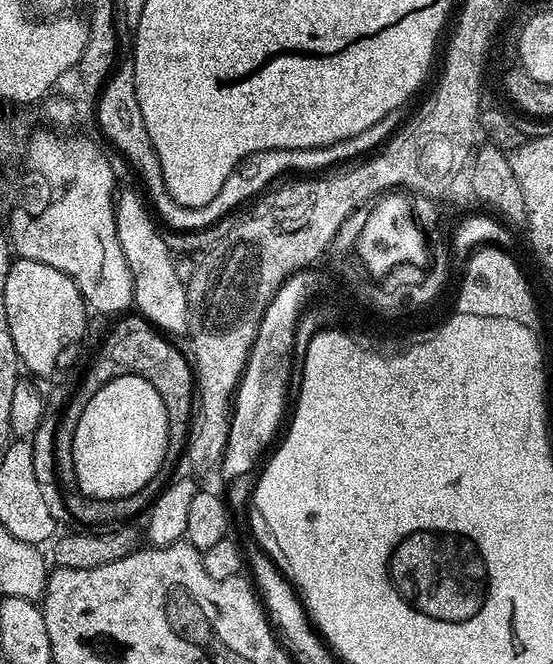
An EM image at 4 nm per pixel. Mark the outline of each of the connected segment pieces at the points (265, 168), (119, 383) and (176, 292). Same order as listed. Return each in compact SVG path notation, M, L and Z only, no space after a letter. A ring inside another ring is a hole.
M392 112L386 118L374 122L374 126L370 126L370 130L368 130L368 136L358 134L357 136L340 140L336 144L328 144L324 148L275 148L274 150L262 150L261 152L250 154L240 163L239 169L232 172L230 178L226 178L226 182L222 182L220 212L223 217L232 214L232 211L239 204L244 204L247 200L254 199L271 180L278 179L280 172L292 172L295 168L301 168L304 171L301 173L304 174L320 174L331 169L328 168L331 164L341 163L340 165L343 165L345 162L355 161L357 158L379 149L387 141L388 137L400 127L401 123L401 113ZM343 160L348 161L343 162Z
M119 376L106 382L86 402L86 410L78 418L72 447L76 485L93 500L129 496L157 479L156 471L163 466L164 455L169 452L168 415L158 390L141 376Z
M121 191L115 199L118 242L122 246L122 254L126 254L126 262L132 271L135 307L139 315L161 333L187 333L187 287L178 278L174 253L166 246L161 229L156 229L157 221L145 197L139 191L137 192Z

